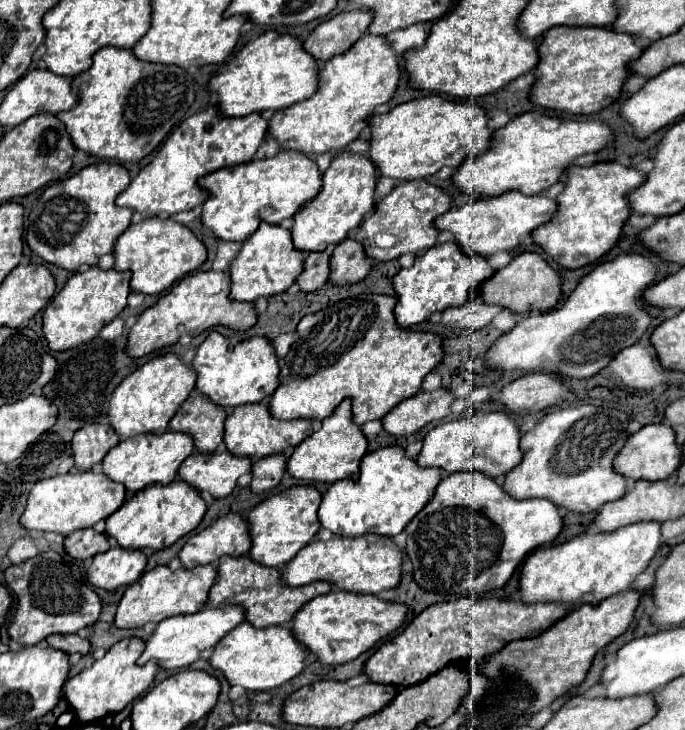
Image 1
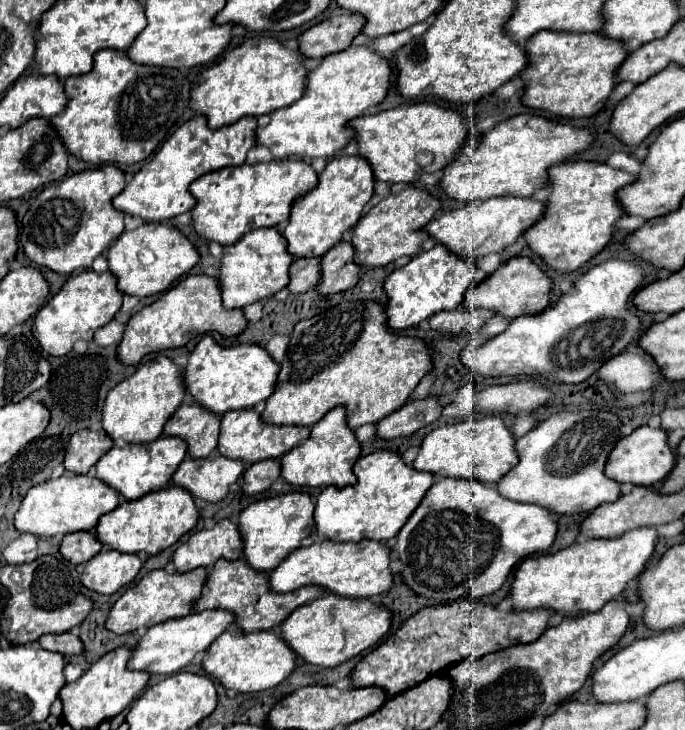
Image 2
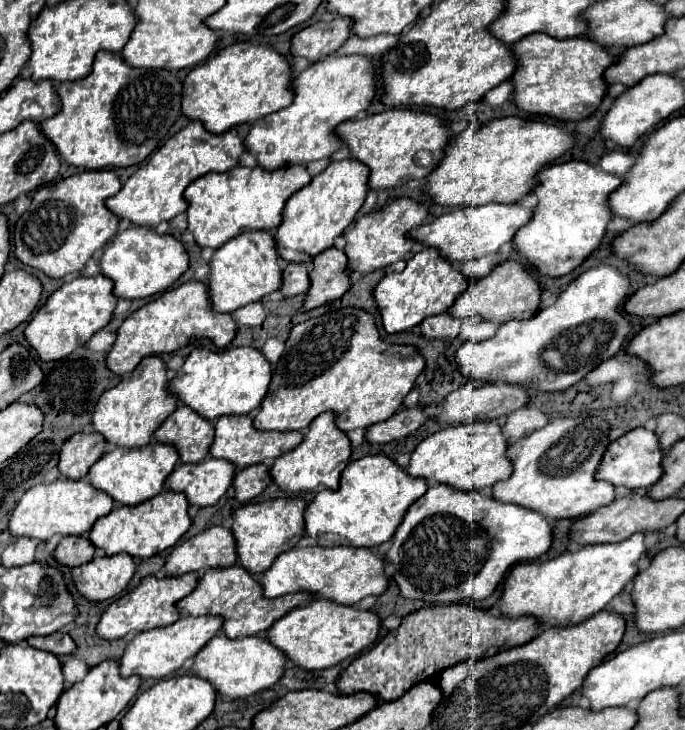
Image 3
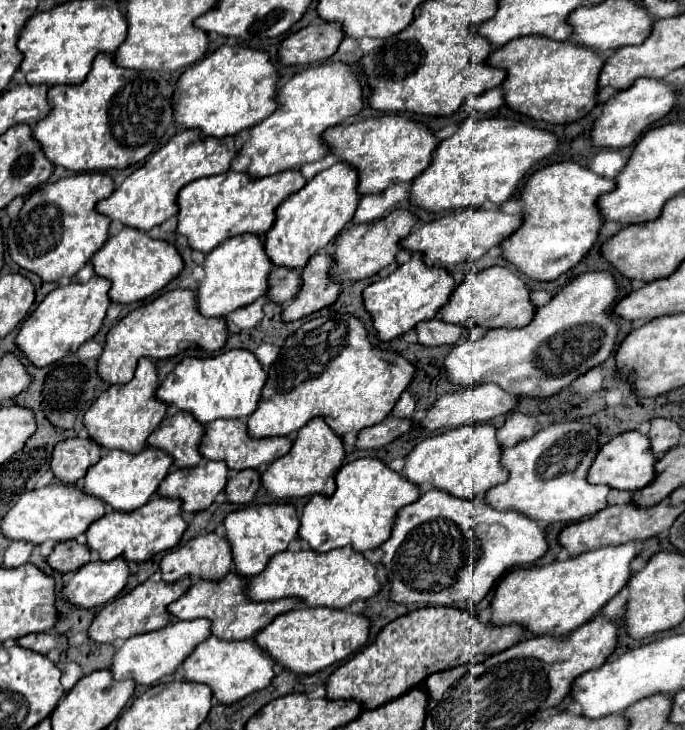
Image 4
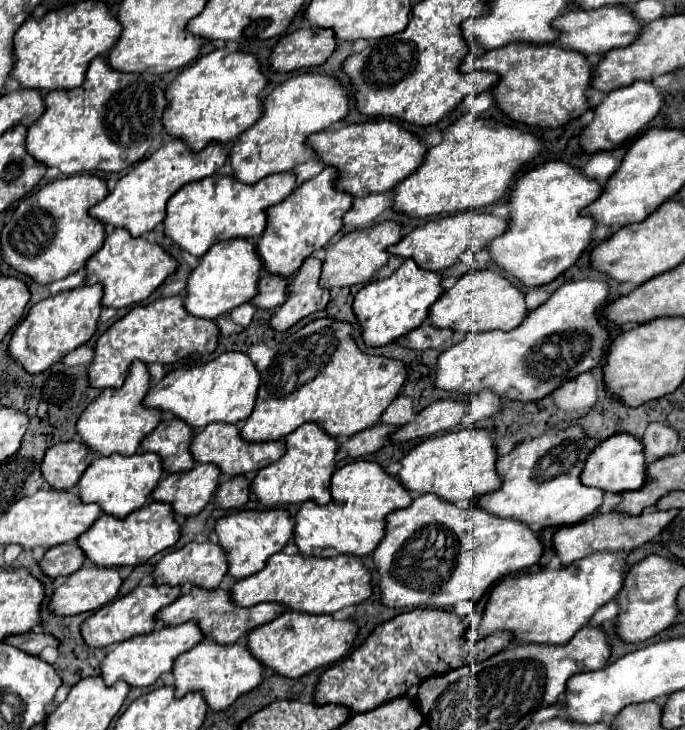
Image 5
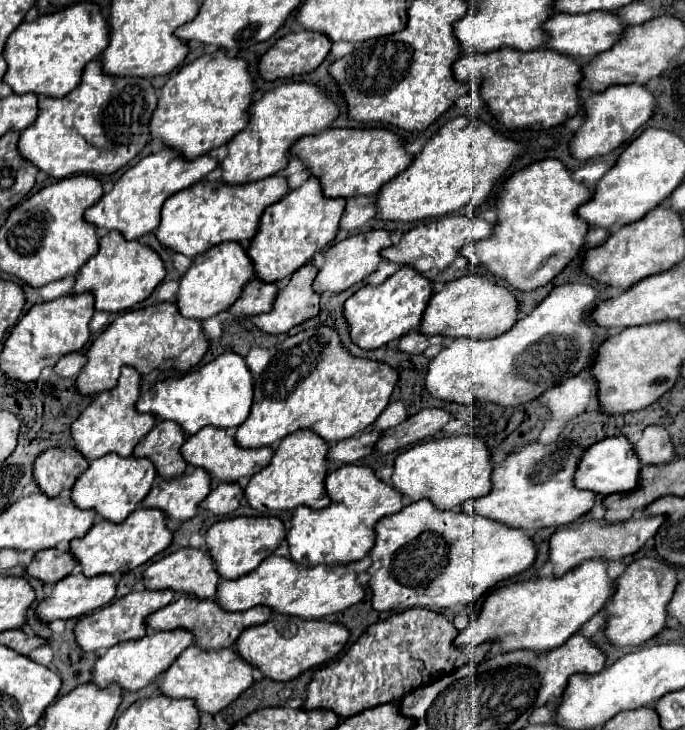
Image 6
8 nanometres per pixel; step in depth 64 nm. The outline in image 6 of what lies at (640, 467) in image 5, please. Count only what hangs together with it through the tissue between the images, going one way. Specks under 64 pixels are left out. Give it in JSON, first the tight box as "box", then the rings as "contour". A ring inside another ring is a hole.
{"box":[574,436,640,496],"contour":[[[624,436],[604,438],[592,444],[582,454],[580,464],[574,472],[574,486],[582,490],[590,490],[594,494],[602,494],[602,496],[608,496],[614,492],[628,492],[638,482],[638,472],[640,472],[640,462],[638,462],[638,456],[634,454],[632,444]]]}

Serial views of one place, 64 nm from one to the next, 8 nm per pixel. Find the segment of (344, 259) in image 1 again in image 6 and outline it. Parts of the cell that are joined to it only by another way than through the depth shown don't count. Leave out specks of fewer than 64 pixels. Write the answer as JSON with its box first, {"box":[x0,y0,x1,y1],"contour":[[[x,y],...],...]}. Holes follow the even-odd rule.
{"box":[250,264,320,334],"contour":[[[304,264],[292,274],[288,286],[276,294],[272,310],[268,314],[250,318],[250,322],[262,332],[284,334],[292,326],[298,326],[316,316],[320,308],[320,296],[312,290],[314,276],[316,268]]]}

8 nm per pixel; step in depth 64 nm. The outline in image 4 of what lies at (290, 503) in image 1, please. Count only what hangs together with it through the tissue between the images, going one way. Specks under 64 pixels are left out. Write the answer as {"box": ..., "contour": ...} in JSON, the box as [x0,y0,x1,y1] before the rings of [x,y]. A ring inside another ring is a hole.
{"box":[224,504,298,578],"contour":[[[260,504],[260,506],[246,506],[242,510],[230,512],[224,518],[226,540],[232,550],[234,572],[244,578],[252,578],[260,574],[268,560],[286,550],[288,544],[298,536],[298,514],[296,508],[290,504]]]}

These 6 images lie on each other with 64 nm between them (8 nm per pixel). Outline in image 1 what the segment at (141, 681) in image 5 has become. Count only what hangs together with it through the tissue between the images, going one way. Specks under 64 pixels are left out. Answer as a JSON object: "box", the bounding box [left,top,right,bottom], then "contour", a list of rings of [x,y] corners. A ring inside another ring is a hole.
{"box":[138,606,242,670],"contour":[[[234,606],[206,608],[196,614],[166,618],[156,626],[152,636],[146,640],[146,648],[138,658],[138,666],[144,666],[150,660],[154,660],[162,670],[178,670],[190,666],[194,660],[200,658],[204,650],[218,644],[218,640],[222,640],[222,636],[226,636],[226,632],[236,628],[240,622],[242,622],[242,608]]]}

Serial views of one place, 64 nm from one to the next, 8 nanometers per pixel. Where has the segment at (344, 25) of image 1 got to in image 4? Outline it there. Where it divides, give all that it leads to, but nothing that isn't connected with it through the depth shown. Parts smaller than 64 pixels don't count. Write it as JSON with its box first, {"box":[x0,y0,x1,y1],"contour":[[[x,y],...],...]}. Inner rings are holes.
{"box":[278,22,344,66],"contour":[[[336,22],[310,24],[280,42],[278,60],[284,66],[308,66],[328,60],[338,50],[342,38],[344,34]]]}

